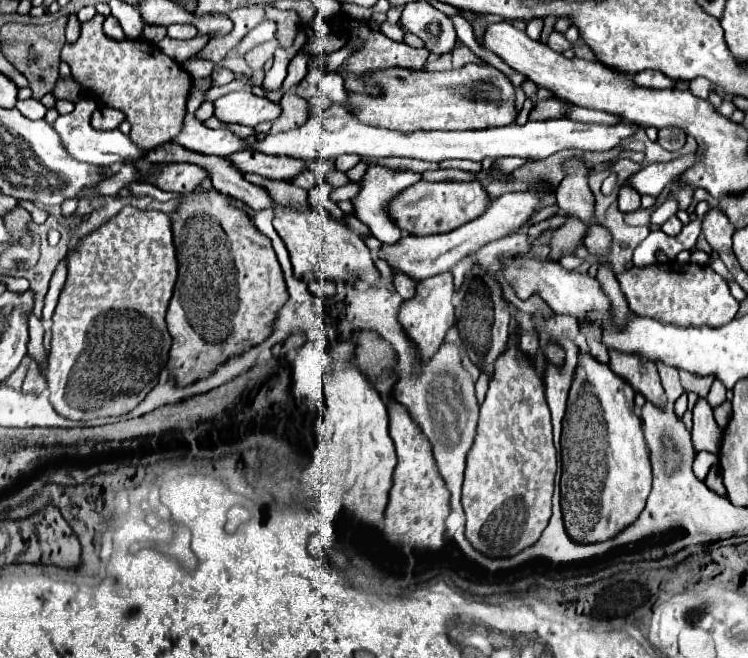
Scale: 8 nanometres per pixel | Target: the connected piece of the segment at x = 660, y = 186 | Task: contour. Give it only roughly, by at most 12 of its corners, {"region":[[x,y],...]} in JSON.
{"region":[[690,152],[648,164],[628,178],[640,194],[658,196],[702,156]]}

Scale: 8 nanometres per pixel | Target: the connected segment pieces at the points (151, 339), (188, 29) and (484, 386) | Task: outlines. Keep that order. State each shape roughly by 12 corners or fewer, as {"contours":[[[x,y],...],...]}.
{"contours":[[[170,216],[76,244],[52,316],[60,416],[130,412],[172,338]],[[188,24],[168,26],[168,36],[190,40],[196,28]],[[481,372],[476,382],[476,398],[482,403],[490,377]]]}

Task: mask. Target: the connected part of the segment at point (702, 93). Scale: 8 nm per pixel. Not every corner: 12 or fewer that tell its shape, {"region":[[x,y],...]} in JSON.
{"region":[[694,78],[690,92],[708,98],[712,84],[706,78]]}

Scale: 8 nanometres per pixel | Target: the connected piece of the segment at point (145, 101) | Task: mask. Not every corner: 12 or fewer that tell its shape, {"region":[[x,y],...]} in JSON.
{"region":[[96,14],[60,60],[152,150],[182,132],[188,72]]}

